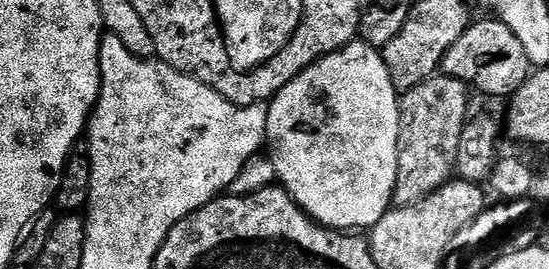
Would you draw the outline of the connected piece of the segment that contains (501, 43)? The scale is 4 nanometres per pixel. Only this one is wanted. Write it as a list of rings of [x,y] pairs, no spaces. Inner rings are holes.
[[[489,19],[490,21],[475,20],[448,47],[448,51],[442,59],[441,72],[447,77],[454,77],[471,90],[479,89],[490,97],[503,97],[509,99],[518,92],[518,88],[532,75],[531,63],[524,53],[523,44],[503,21]]]

